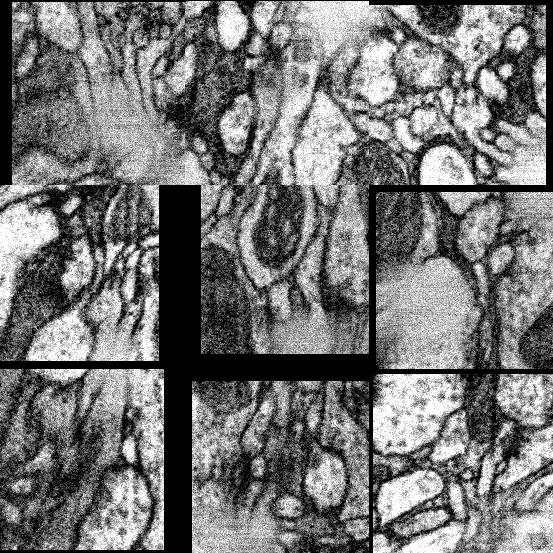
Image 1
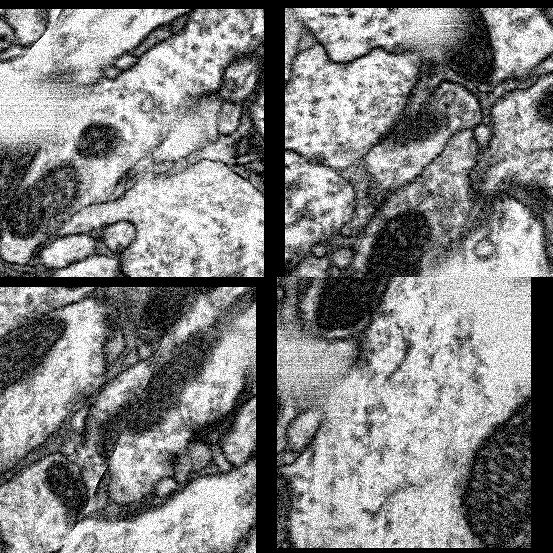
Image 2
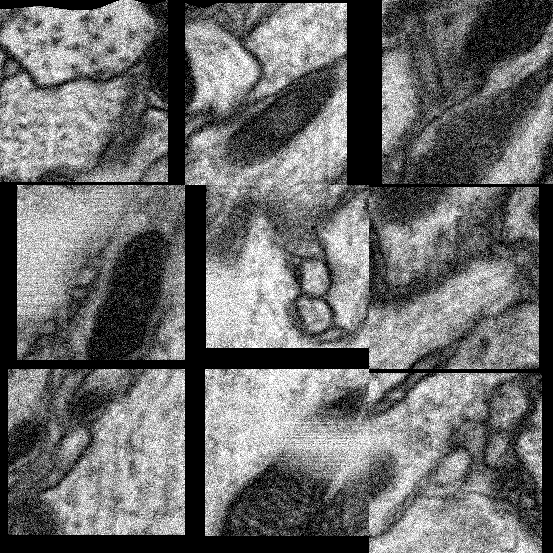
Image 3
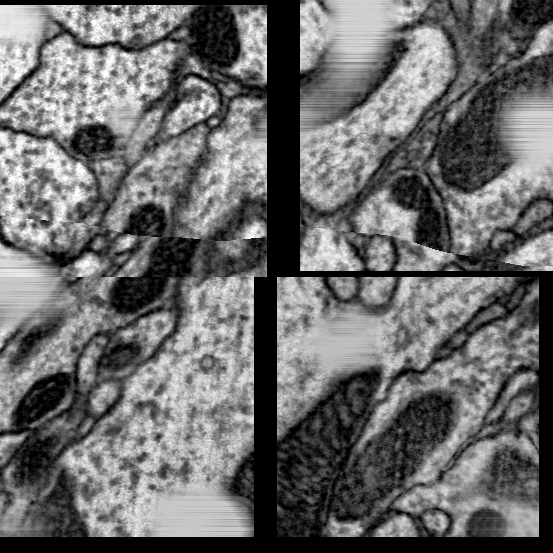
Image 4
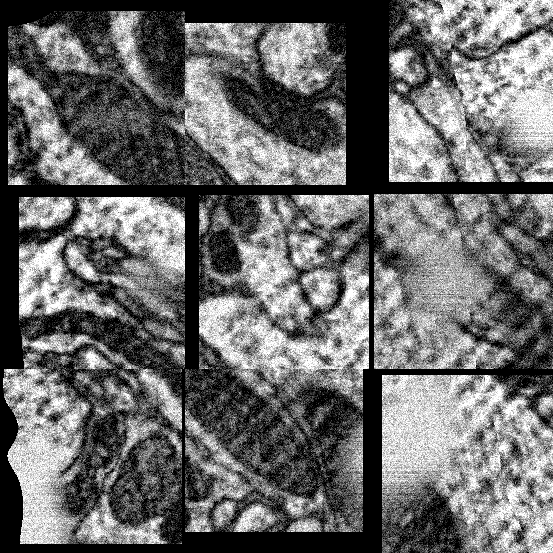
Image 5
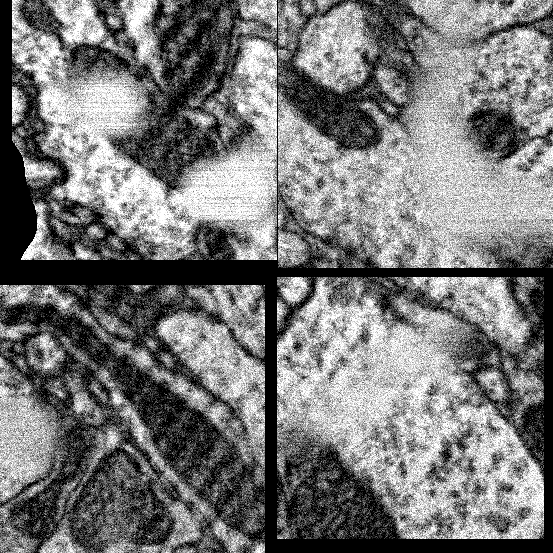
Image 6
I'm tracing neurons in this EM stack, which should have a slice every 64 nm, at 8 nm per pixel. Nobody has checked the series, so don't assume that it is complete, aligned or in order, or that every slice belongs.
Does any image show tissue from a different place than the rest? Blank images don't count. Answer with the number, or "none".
1

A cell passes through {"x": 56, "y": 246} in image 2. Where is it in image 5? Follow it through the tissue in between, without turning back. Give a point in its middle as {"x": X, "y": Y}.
{"x": 250, "y": 521}

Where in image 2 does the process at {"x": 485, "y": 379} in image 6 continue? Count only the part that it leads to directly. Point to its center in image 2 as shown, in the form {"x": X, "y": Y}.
{"x": 306, "y": 424}

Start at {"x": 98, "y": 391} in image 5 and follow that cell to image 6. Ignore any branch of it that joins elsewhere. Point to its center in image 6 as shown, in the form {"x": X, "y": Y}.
{"x": 53, "y": 385}

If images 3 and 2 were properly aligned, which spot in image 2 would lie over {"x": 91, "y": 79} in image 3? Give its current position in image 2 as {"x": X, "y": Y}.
{"x": 386, "y": 53}

